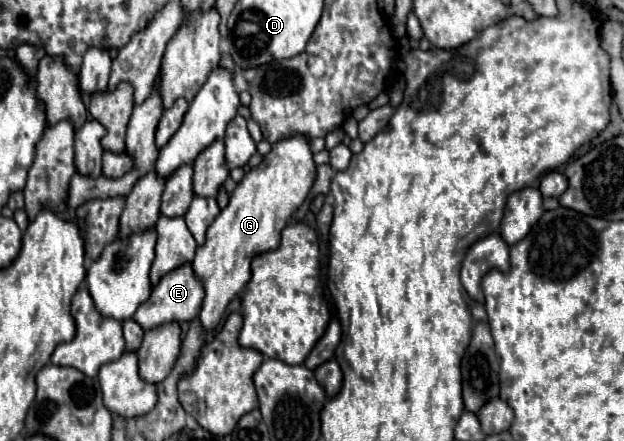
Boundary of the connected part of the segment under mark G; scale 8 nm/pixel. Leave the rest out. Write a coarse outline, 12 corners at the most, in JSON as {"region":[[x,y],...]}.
{"region":[[310,139],[272,143],[196,249],[214,329],[250,281],[252,257],[316,179]]}

